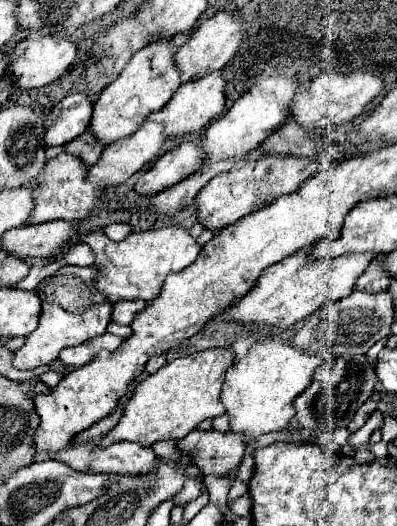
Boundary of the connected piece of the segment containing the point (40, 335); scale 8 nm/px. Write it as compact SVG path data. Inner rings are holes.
M62 266L38 284L38 296L42 296L40 322L38 328L26 336L26 344L16 350L16 368L32 370L48 364L58 358L60 350L90 342L94 336L106 332L106 326L112 322L112 302L96 290L96 274L98 270L94 266Z

